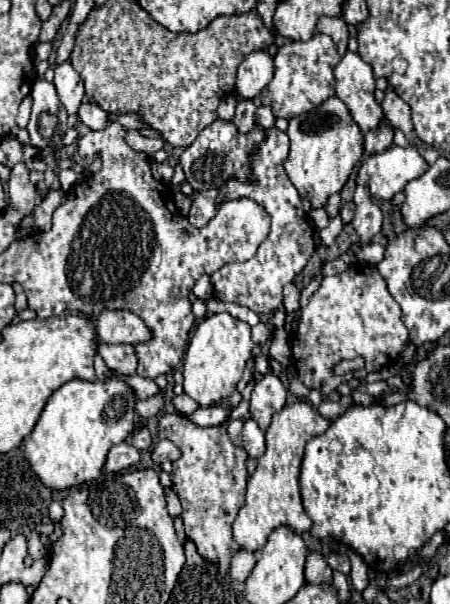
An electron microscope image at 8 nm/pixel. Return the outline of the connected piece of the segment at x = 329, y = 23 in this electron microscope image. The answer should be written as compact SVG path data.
M321 17L317 23L317 31L329 35L337 49L339 55L347 53L347 43L349 43L349 31L347 31L347 23L341 17Z

